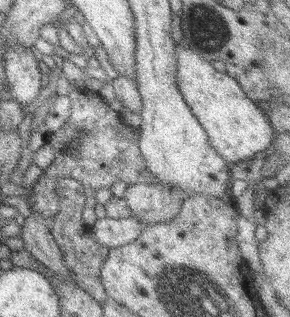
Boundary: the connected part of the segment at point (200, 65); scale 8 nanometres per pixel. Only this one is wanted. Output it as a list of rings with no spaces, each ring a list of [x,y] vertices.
[[[175,43],[176,83],[194,117],[208,134],[210,145],[229,165],[253,158],[273,144],[274,130],[270,120],[257,103],[246,97],[243,87],[226,72],[217,71],[199,53]]]

